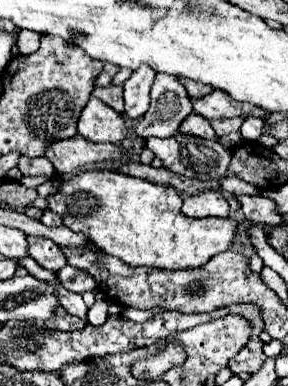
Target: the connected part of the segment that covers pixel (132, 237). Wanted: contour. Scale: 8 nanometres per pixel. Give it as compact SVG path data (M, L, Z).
M80 172L70 180L62 180L58 194L48 198L48 208L62 216L64 226L72 232L84 232L102 252L120 258L130 266L148 266L164 270L188 270L200 268L212 256L226 252L234 246L238 236L238 222L232 218L188 218L182 214L182 198L174 188L132 178L122 172Z

